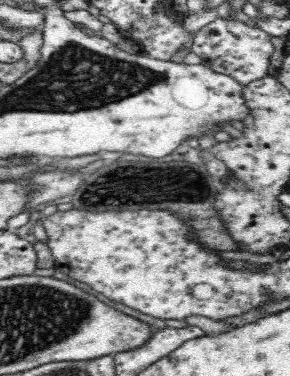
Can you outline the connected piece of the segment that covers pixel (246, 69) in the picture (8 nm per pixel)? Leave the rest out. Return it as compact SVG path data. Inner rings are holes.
M217 16L215 20L194 33L191 51L201 58L201 64L208 65L213 72L232 76L239 84L245 86L268 75L273 43L271 36L259 27Z

